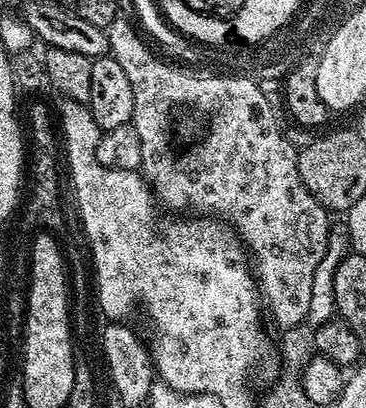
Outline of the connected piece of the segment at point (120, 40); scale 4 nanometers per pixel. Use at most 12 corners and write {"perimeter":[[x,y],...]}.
{"perimeter":[[105,27],[140,173],[242,240],[268,323],[251,387],[310,327],[328,211],[253,78]]}

